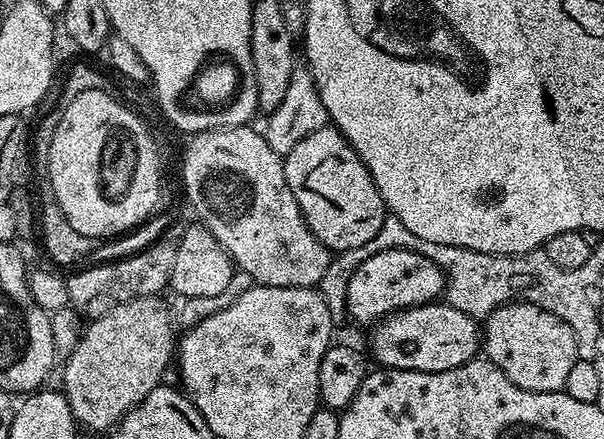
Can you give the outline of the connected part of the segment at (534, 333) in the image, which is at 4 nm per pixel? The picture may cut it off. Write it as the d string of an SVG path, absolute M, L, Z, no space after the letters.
M520 302L505 304L484 317L483 356L495 366L499 366L499 370L503 370L503 374L507 374L507 378L511 378L511 382L515 382L515 386L528 392L562 391L567 382L567 373L571 370L571 366L575 366L575 362L579 358L577 339L571 326L567 326L567 322L563 322L563 318L551 314L551 310L543 310L534 304Z

